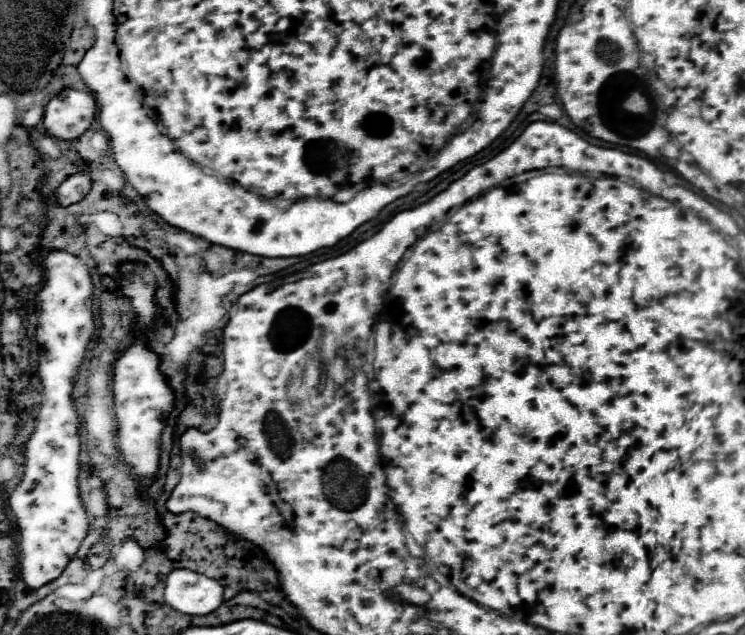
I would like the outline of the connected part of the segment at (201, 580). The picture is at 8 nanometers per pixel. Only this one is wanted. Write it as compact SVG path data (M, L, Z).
M176 569L166 579L166 603L184 615L208 615L224 602L223 586L188 569Z

